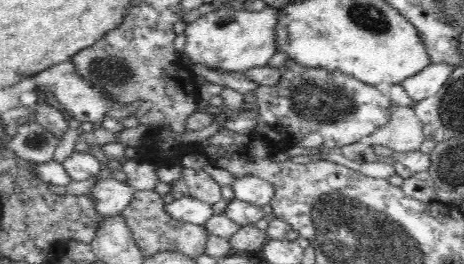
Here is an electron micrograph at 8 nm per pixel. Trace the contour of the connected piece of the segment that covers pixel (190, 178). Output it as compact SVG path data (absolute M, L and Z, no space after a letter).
M184 168L181 178L170 186L175 199L191 197L210 205L217 204L221 197L219 184L206 171Z

